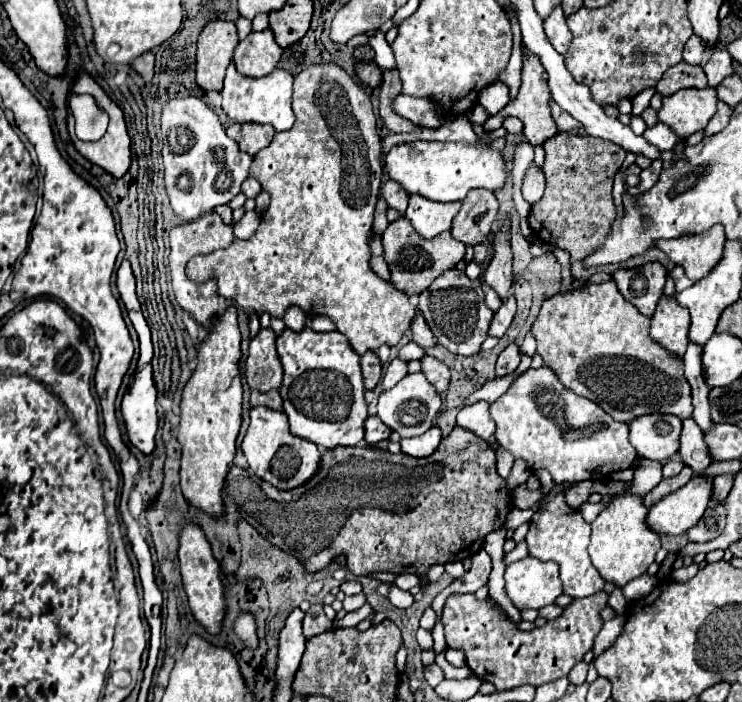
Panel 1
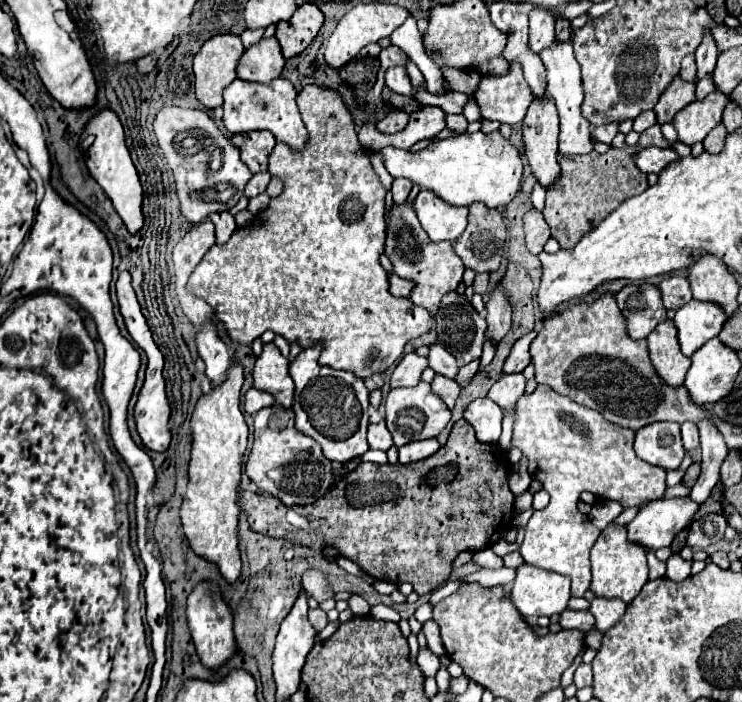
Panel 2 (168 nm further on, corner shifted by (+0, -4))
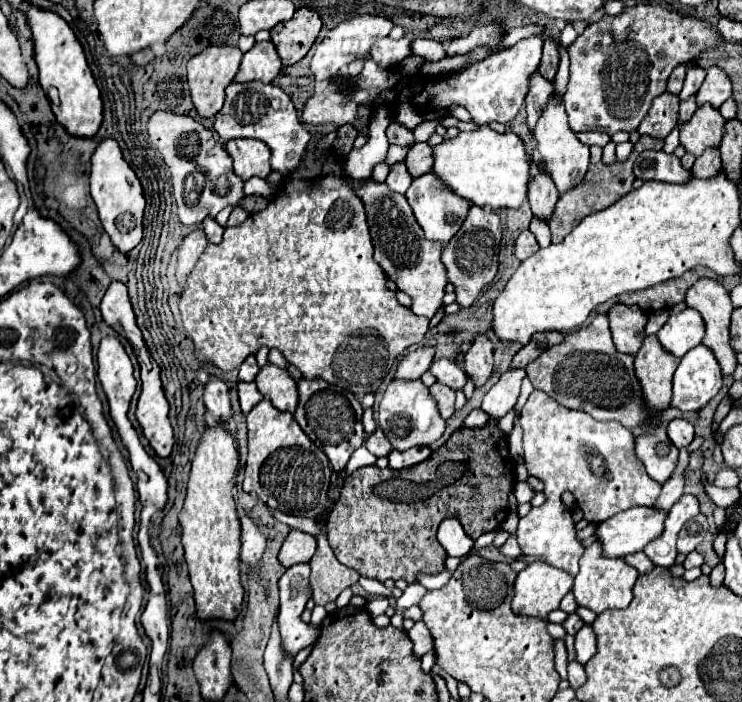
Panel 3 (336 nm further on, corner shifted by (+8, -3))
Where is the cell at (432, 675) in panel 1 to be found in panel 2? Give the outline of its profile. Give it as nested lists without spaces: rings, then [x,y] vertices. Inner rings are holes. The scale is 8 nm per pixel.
[[[429,648],[419,650],[419,654],[417,654],[417,664],[419,664],[419,668],[423,670],[425,676],[435,676],[439,670],[439,658],[437,658]]]

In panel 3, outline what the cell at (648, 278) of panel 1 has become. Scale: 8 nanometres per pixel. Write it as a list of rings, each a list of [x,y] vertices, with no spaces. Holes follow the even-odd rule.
[[[617,303],[609,309],[607,317],[617,351],[635,355],[645,337],[645,323],[647,323],[645,311],[641,311],[641,307]]]

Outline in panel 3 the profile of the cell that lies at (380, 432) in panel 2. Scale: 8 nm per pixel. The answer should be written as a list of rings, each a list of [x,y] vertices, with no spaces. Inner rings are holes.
[[[379,427],[369,435],[369,439],[365,441],[365,447],[367,447],[375,457],[387,457],[389,451],[391,451],[389,441],[387,441],[387,437],[383,435],[383,431],[381,431]]]

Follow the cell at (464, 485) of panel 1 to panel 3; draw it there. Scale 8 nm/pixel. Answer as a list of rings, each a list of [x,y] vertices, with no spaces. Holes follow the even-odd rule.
[[[491,419],[483,429],[461,427],[445,445],[433,451],[425,463],[417,463],[417,467],[393,471],[391,467],[379,469],[377,465],[369,465],[353,471],[345,479],[341,497],[333,505],[333,511],[327,519],[329,545],[343,565],[353,567],[363,577],[377,581],[405,579],[407,583],[417,583],[417,575],[421,573],[445,571],[447,553],[437,541],[439,523],[447,517],[455,517],[471,539],[501,527],[507,517],[507,493],[513,485],[513,479],[515,463],[507,451],[507,437],[495,429],[495,421]]]

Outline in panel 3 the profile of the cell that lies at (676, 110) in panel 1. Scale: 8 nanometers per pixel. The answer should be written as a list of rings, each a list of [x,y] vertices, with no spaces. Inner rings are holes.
[[[709,105],[699,107],[689,119],[689,123],[681,123],[679,127],[681,145],[685,147],[687,153],[701,155],[705,147],[721,143],[723,123],[725,119],[721,117],[719,109],[709,107]]]

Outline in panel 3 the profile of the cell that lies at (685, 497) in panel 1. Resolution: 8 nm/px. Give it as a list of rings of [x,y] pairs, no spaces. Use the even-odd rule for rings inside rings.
[[[633,507],[599,523],[595,535],[603,543],[603,553],[607,557],[625,557],[629,553],[643,551],[647,543],[651,543],[657,535],[661,535],[661,531],[665,529],[665,519],[667,519],[667,511],[655,507]]]

